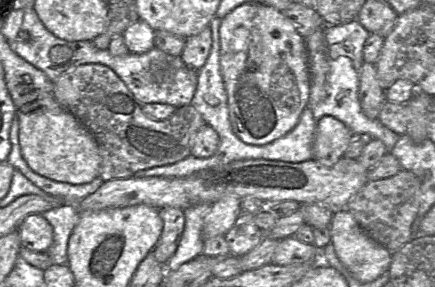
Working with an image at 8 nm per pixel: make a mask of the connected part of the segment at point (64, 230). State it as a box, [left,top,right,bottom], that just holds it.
[42,203,79,264]

